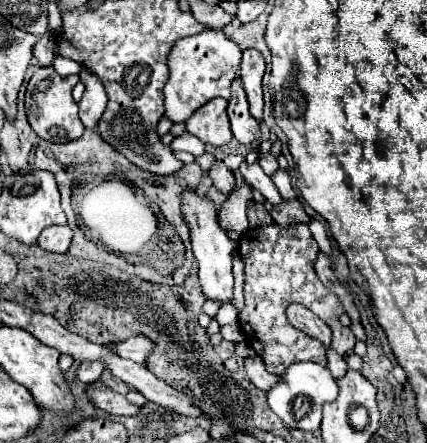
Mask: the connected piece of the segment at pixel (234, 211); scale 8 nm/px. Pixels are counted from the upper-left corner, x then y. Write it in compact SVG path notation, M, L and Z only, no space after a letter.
M243 182L241 188L229 194L229 200L219 210L219 220L225 230L235 230L237 234L243 234L249 228L247 224L247 202L249 200L251 200L249 182Z

